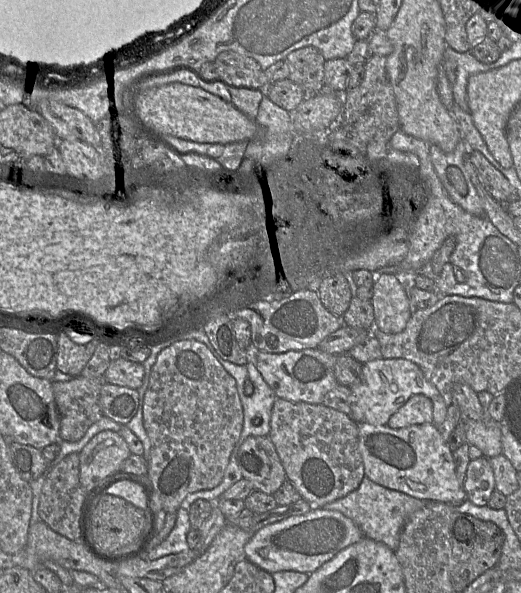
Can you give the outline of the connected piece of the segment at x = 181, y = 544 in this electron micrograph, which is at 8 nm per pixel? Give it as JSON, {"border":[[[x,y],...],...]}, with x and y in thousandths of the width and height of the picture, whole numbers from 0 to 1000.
{"border":[[[344,857],[340,860],[340,874],[336,887],[322,906],[301,922],[278,934],[282,944],[299,944],[324,934],[336,934],[359,929],[363,924],[359,916],[359,901],[367,892],[361,860]]]}

